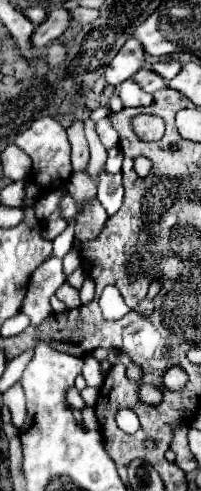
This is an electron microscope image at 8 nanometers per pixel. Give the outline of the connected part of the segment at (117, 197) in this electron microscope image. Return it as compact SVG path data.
M102 172L98 176L98 202L106 208L108 216L114 216L118 208L122 206L124 186L122 186L122 174L106 174Z

